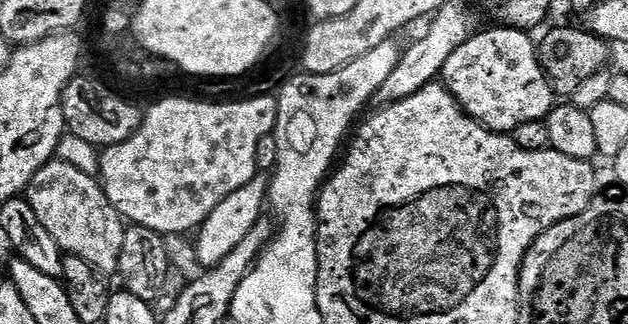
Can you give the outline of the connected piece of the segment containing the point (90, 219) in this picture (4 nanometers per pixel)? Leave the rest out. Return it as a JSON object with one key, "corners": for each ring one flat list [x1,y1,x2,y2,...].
{"corners":[[59,160,47,162,28,186,26,197,42,228,54,236,65,255,78,256,109,276,119,271,126,222,112,207,103,186,92,174,74,168,74,164]]}

